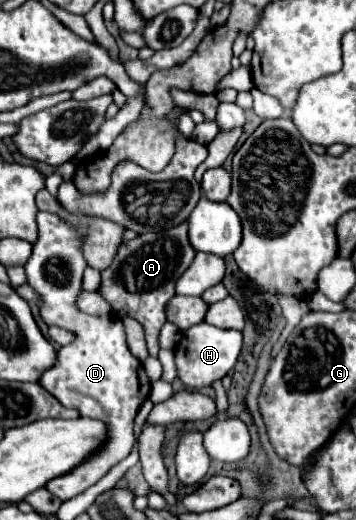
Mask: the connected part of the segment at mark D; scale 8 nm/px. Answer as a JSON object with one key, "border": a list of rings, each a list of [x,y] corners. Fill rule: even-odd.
{"border":[[[38,212],[38,228],[40,236],[34,244],[34,254],[24,266],[28,284],[42,300],[42,320],[48,326],[60,326],[74,332],[74,342],[58,350],[56,364],[42,374],[40,384],[54,398],[58,398],[62,406],[74,408],[82,416],[98,418],[108,424],[108,442],[90,460],[74,468],[70,474],[48,482],[50,494],[66,502],[94,486],[114,464],[132,452],[136,442],[134,418],[150,394],[150,380],[142,362],[138,362],[138,358],[134,358],[126,346],[122,320],[116,316],[90,316],[76,306],[76,300],[82,292],[82,274],[88,266],[82,254],[82,234],[76,230],[76,226],[50,212]]]}

